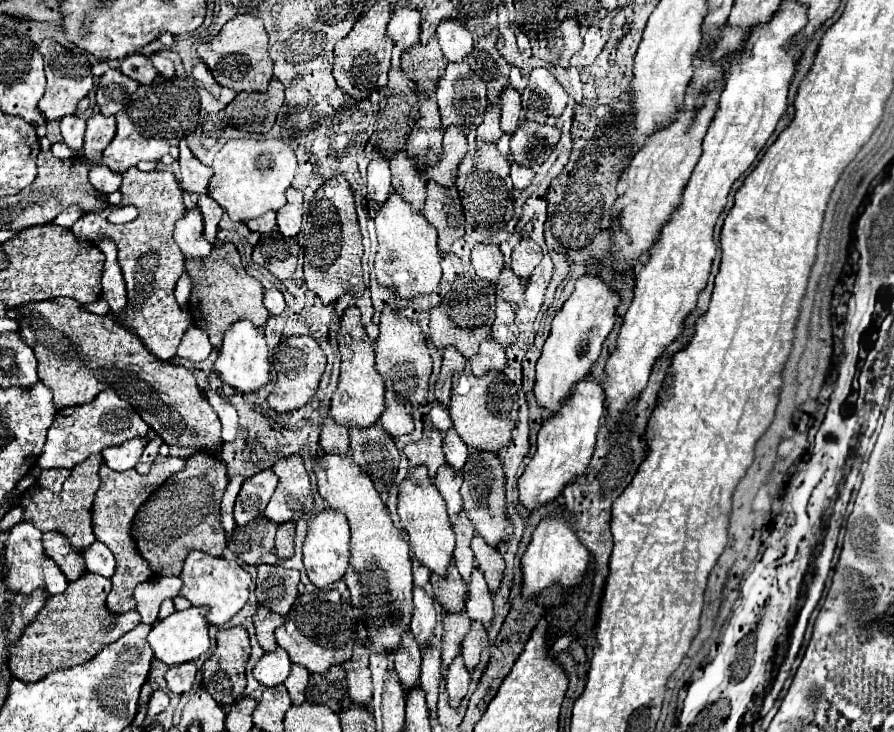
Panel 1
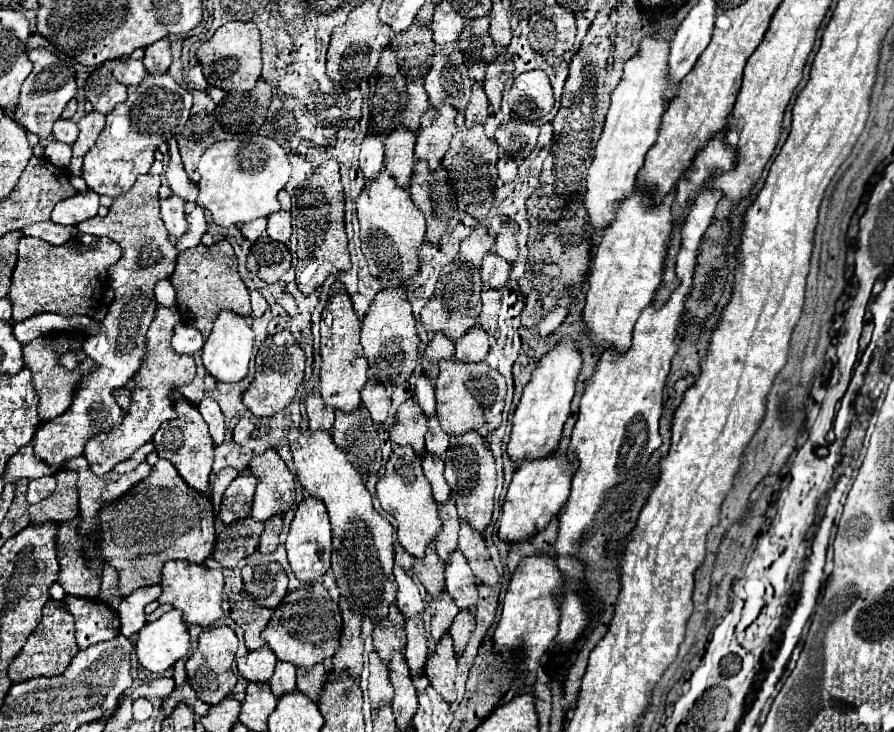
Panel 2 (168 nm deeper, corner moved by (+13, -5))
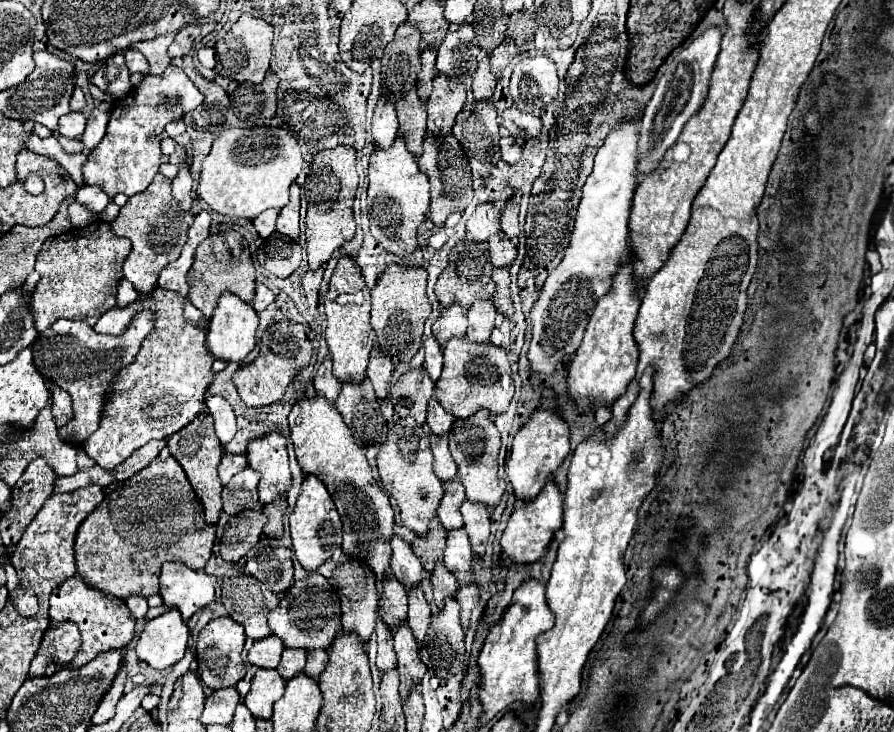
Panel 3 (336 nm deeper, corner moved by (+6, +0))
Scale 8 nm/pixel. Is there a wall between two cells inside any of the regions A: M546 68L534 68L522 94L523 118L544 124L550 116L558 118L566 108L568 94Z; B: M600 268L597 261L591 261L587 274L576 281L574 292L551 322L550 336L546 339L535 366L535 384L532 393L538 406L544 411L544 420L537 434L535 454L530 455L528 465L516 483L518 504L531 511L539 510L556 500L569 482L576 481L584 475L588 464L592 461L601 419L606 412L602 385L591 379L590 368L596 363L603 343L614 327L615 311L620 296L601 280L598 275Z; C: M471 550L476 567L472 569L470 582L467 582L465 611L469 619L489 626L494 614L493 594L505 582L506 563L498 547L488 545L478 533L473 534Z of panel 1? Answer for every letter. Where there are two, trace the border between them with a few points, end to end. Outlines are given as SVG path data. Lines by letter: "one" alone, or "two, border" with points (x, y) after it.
A: one
B: two, border (589, 375), (573, 388), (570, 397), (558, 410), (544, 418)
C: two, border (476, 566), (483, 574), (487, 588), (492, 594)

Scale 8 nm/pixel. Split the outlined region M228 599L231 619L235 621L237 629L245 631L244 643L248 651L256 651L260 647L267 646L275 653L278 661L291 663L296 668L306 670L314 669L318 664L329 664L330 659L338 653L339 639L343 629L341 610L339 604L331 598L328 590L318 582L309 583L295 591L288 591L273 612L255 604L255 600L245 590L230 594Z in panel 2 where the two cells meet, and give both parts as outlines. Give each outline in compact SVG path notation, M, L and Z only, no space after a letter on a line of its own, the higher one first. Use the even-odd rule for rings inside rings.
M314 582L285 594L273 610L267 627L261 632L261 638L275 653L278 661L310 670L318 664L329 664L330 659L338 653L342 629L339 604L333 601L325 587Z
M245 590L240 593L230 594L230 616L236 623L237 629L245 631L245 645L248 651L256 651L266 646L266 641L261 638L261 632L272 617L272 611L255 604Z

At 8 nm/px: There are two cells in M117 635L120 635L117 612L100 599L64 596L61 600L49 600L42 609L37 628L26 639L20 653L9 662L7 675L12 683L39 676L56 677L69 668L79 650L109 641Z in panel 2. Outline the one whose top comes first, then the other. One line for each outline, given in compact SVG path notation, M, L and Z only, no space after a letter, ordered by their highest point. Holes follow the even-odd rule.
M68 596L61 600L49 600L43 607L37 628L26 639L20 653L9 662L7 675L12 683L21 683L39 676L56 677L69 668L80 648L75 638L75 617L65 607L67 599Z
M68 596L65 607L75 617L75 638L80 650L120 635L116 610L100 599Z

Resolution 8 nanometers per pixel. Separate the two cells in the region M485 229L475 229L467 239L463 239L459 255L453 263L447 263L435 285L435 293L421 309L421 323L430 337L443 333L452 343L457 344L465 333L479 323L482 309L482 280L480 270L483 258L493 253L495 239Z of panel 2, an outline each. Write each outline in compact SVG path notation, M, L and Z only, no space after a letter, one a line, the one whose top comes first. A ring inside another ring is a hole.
M475 229L467 239L463 239L459 255L453 261L461 261L463 265L473 265L481 270L483 258L493 253L495 239L485 229Z
M461 261L447 263L441 269L439 280L434 288L435 293L421 309L422 327L430 337L435 333L443 333L452 343L457 344L465 333L475 327L480 320L483 288L480 269L475 269L473 265L463 265Z

